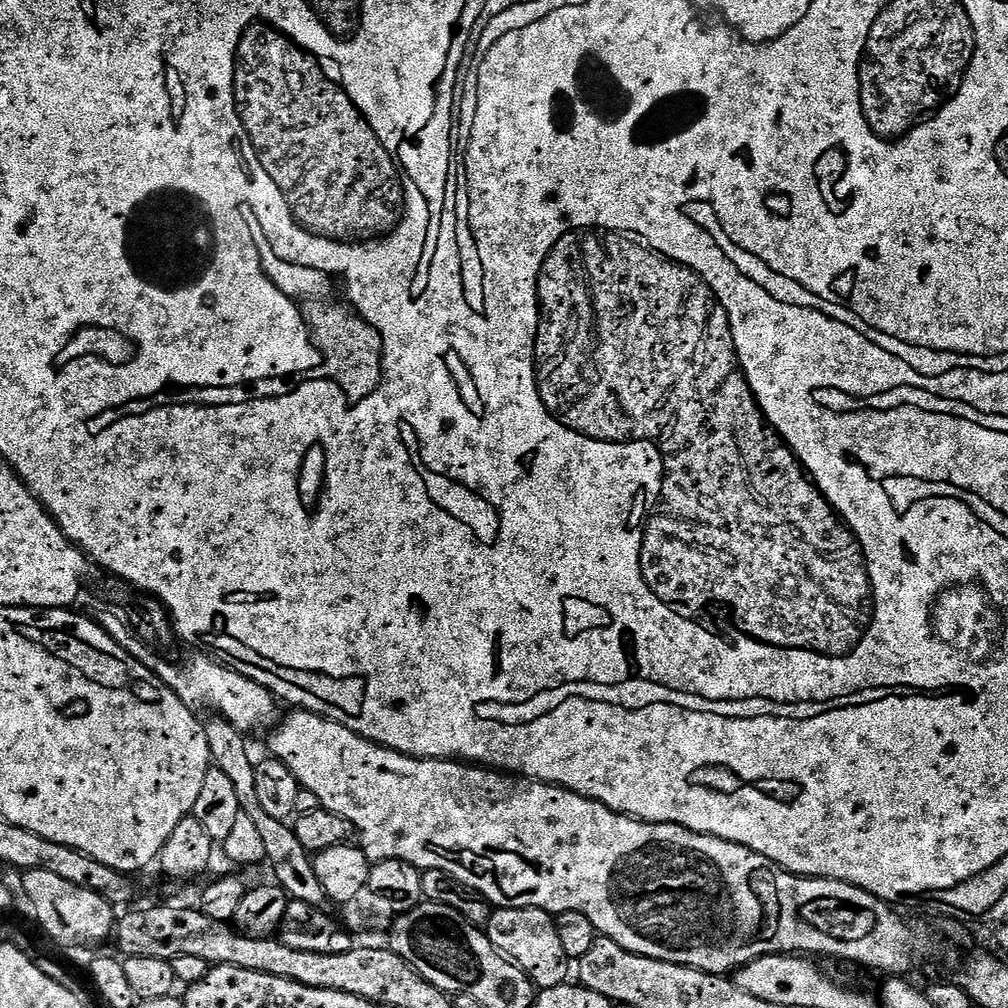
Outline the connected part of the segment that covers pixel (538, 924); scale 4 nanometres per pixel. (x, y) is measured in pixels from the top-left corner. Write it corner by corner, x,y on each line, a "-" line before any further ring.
496,908
487,922
486,931
492,945
519,964
537,989
556,988
569,979
570,961
562,948
553,913
542,908

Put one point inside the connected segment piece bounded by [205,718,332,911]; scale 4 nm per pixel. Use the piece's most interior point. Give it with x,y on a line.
292,864

